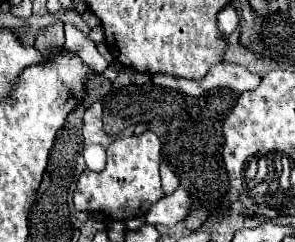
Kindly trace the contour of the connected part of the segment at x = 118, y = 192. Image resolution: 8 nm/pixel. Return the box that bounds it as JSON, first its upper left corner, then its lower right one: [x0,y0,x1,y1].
[73,130,163,222]

